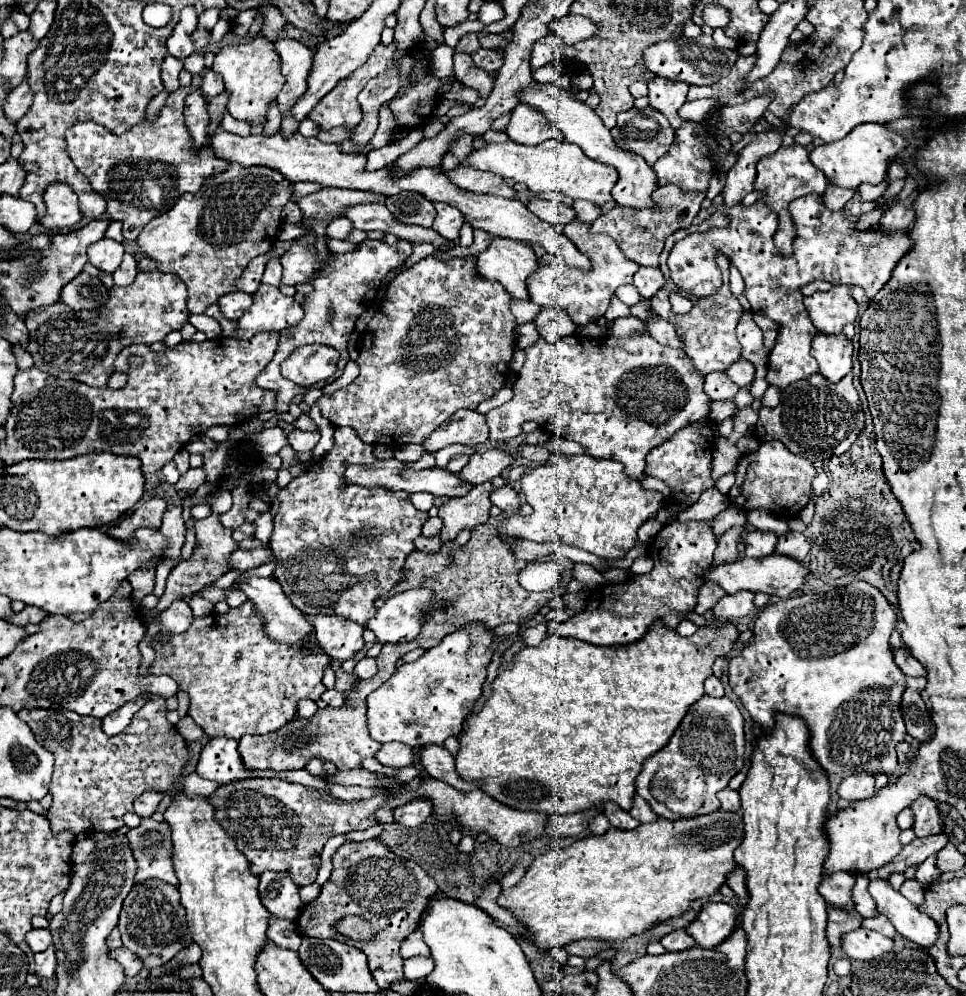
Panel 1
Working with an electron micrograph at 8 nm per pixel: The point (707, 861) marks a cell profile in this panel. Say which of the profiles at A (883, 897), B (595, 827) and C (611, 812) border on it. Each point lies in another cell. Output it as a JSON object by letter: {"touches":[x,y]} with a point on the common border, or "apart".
{"A":"apart","B":{"touches":[600,834]},"C":{"touches":[625,829]}}

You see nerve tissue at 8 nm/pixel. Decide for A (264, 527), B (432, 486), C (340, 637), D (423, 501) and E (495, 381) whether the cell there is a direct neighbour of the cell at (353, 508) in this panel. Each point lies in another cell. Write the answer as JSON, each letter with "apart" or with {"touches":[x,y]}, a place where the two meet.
{"A":{"touches":[271,533]},"B":{"touches":[369,486]},"C":{"touches":[340,616]},"D":{"touches":[414,506]},"E":{"touches":[356,433]}}

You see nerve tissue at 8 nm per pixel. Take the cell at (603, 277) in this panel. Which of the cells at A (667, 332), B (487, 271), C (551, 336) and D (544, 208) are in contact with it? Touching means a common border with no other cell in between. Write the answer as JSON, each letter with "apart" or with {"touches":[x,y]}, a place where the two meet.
{"A":"apart","B":{"touches":[526,284]},"C":{"touches":[562,311]},"D":{"touches":[568,222]}}

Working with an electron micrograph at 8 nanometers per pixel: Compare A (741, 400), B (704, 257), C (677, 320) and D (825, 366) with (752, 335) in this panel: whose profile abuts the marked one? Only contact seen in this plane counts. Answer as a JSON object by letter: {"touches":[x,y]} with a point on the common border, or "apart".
{"A":{"touches":[751,393]},"B":{"touches":[767,369]},"C":{"touches":[736,334]},"D":"apart"}

